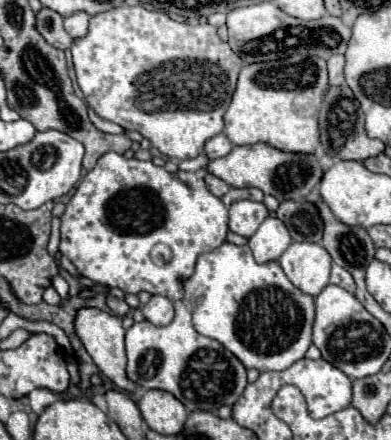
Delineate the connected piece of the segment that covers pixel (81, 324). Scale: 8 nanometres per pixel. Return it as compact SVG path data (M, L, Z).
M82 308L82 310L78 310L74 326L76 326L76 334L80 336L82 344L86 346L88 354L98 364L98 368L102 370L102 374L106 378L110 378L124 392L136 392L138 384L132 382L128 378L128 374L126 374L126 352L124 352L124 328L122 328L122 320L118 316L106 314L106 312L96 310L96 308Z

